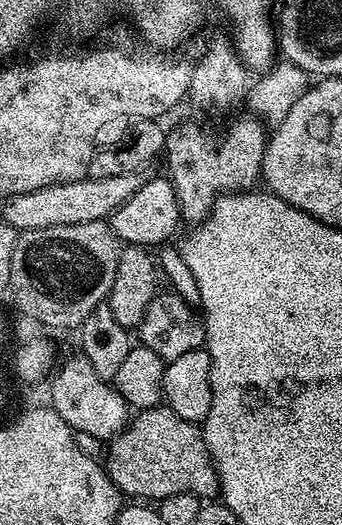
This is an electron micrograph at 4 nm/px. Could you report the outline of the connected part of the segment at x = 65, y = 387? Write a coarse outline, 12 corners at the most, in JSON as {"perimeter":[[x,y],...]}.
{"perimeter":[[82,355],[51,374],[52,401],[77,434],[111,442],[130,420],[115,384]]}

